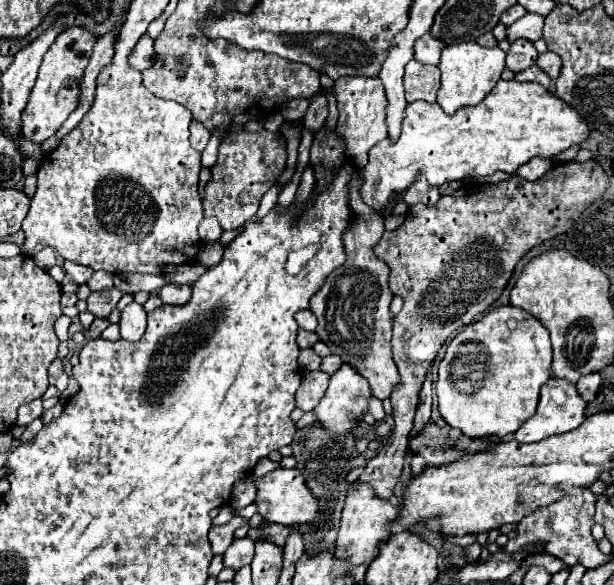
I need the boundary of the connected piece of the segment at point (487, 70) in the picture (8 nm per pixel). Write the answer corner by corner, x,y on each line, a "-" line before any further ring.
476,41
472,43
456,43
456,45
448,45
442,51
442,61
440,61
440,71
442,71
442,85
438,89
438,105
448,113
456,113
460,107
468,107
468,105
476,105
480,103
490,91
492,87
498,83
506,63
506,53
498,47
482,47

